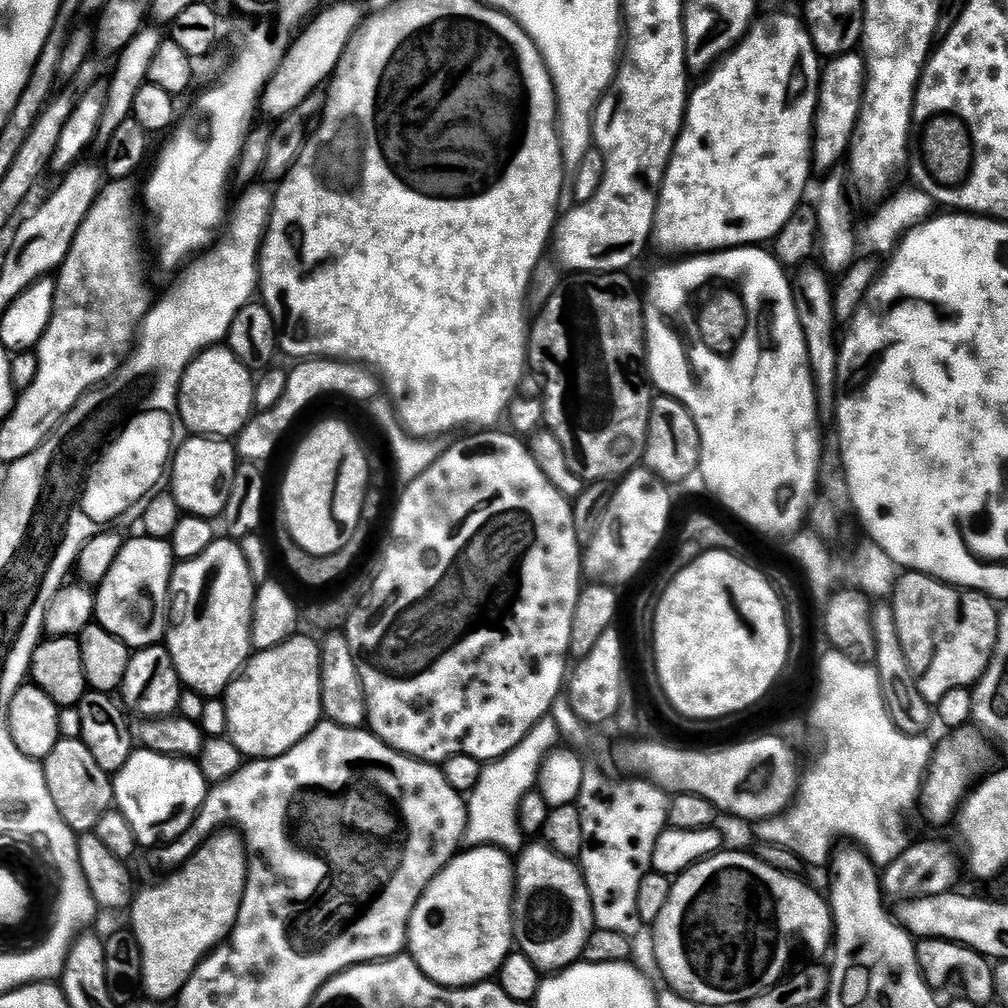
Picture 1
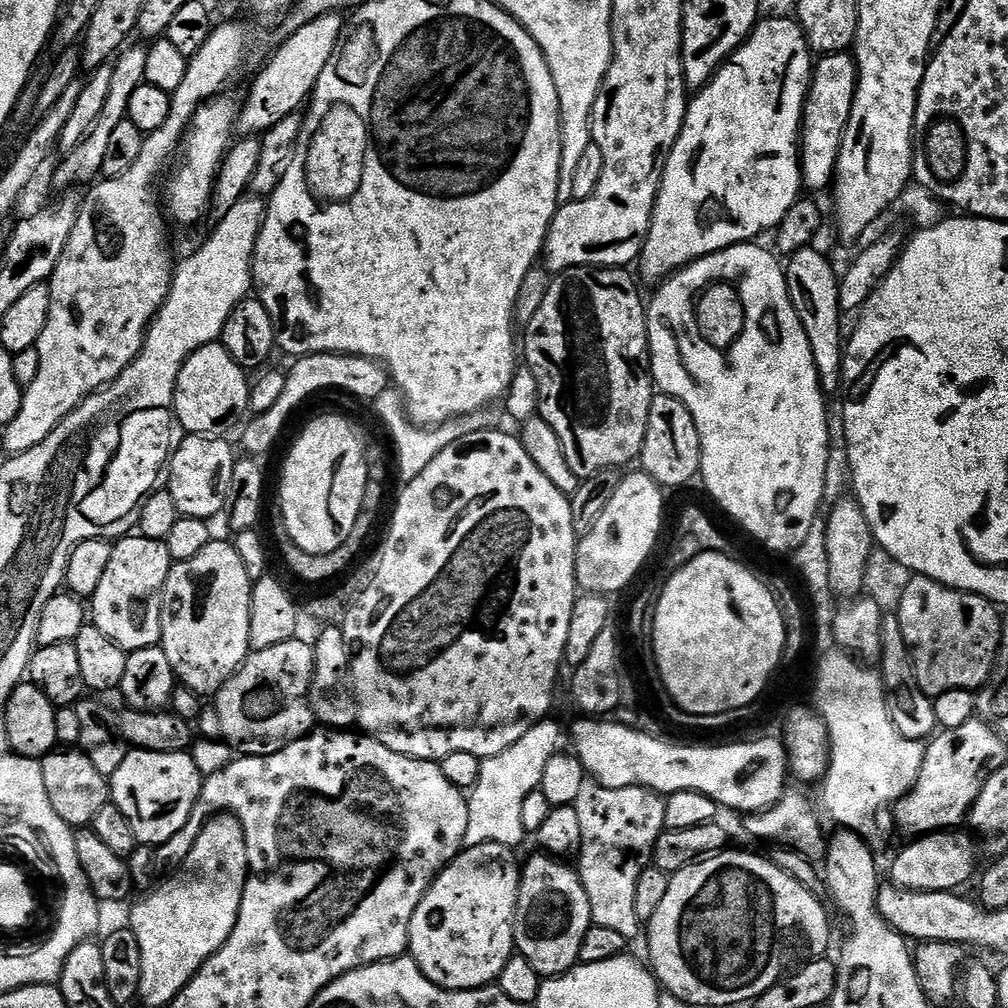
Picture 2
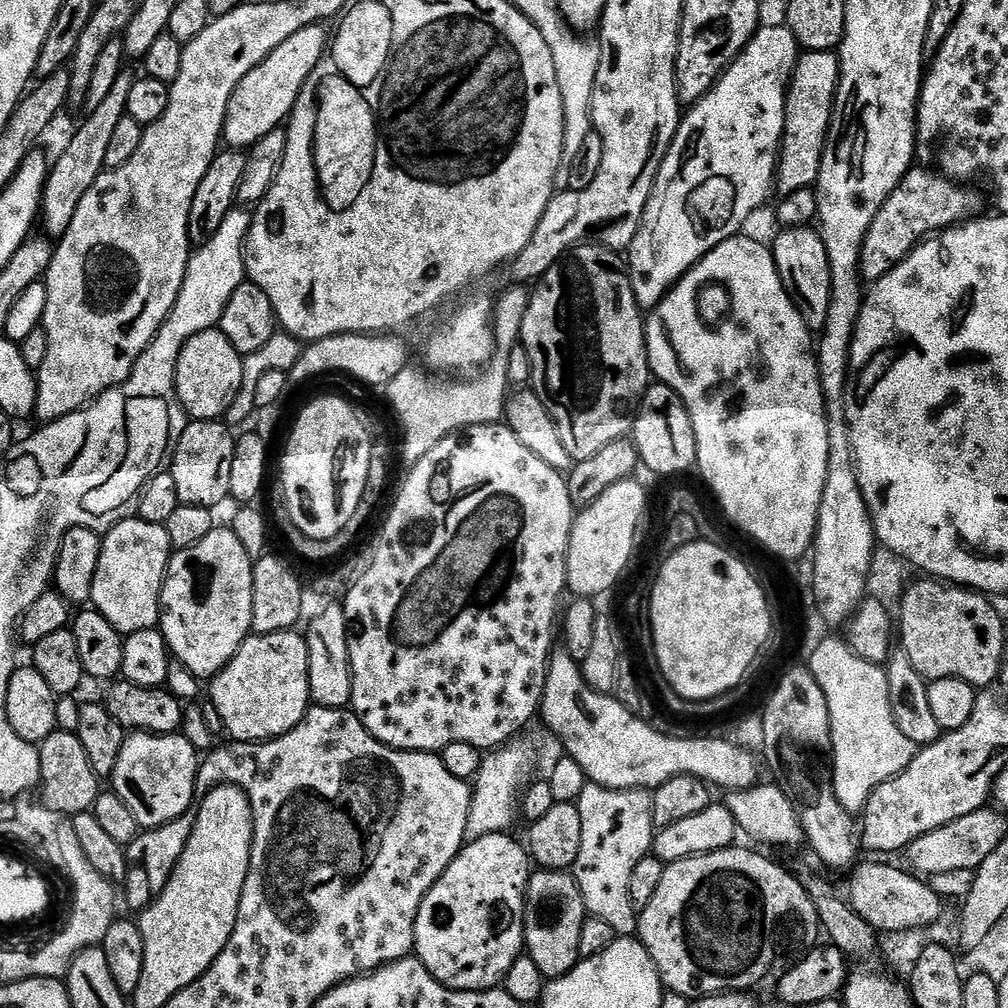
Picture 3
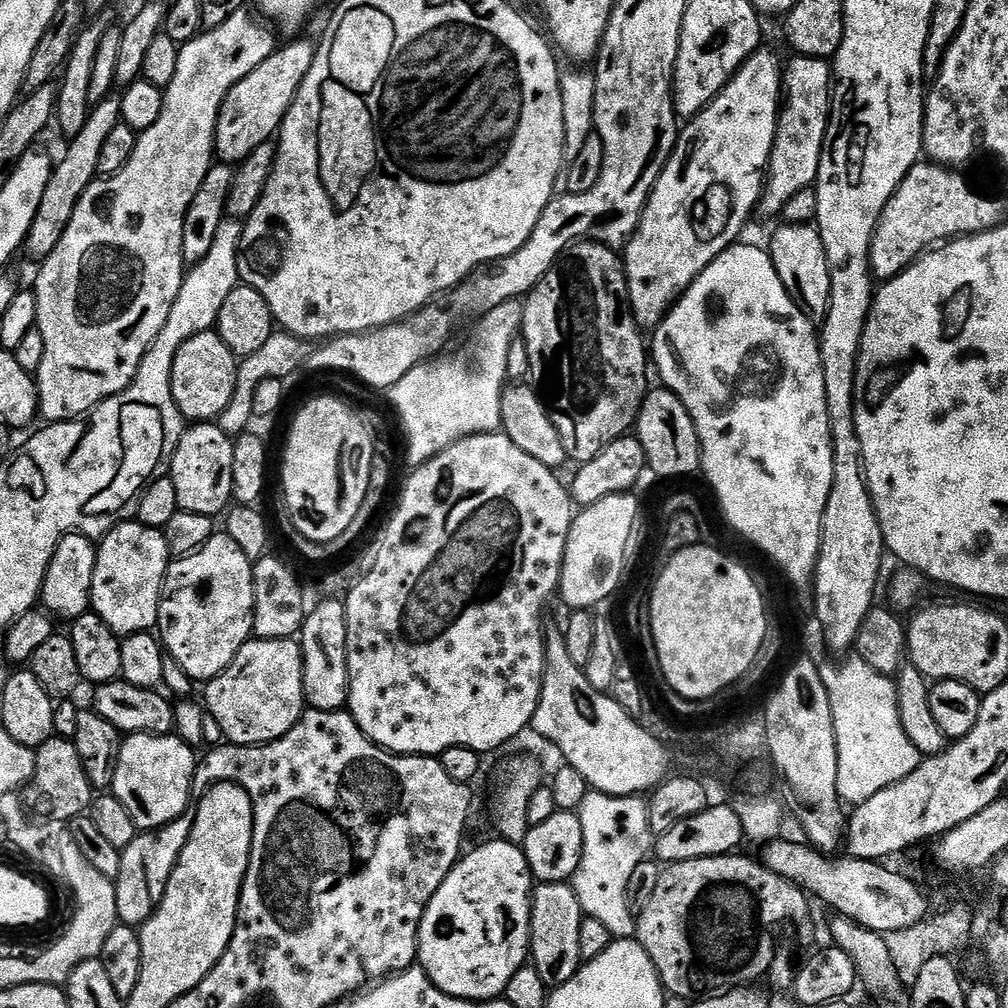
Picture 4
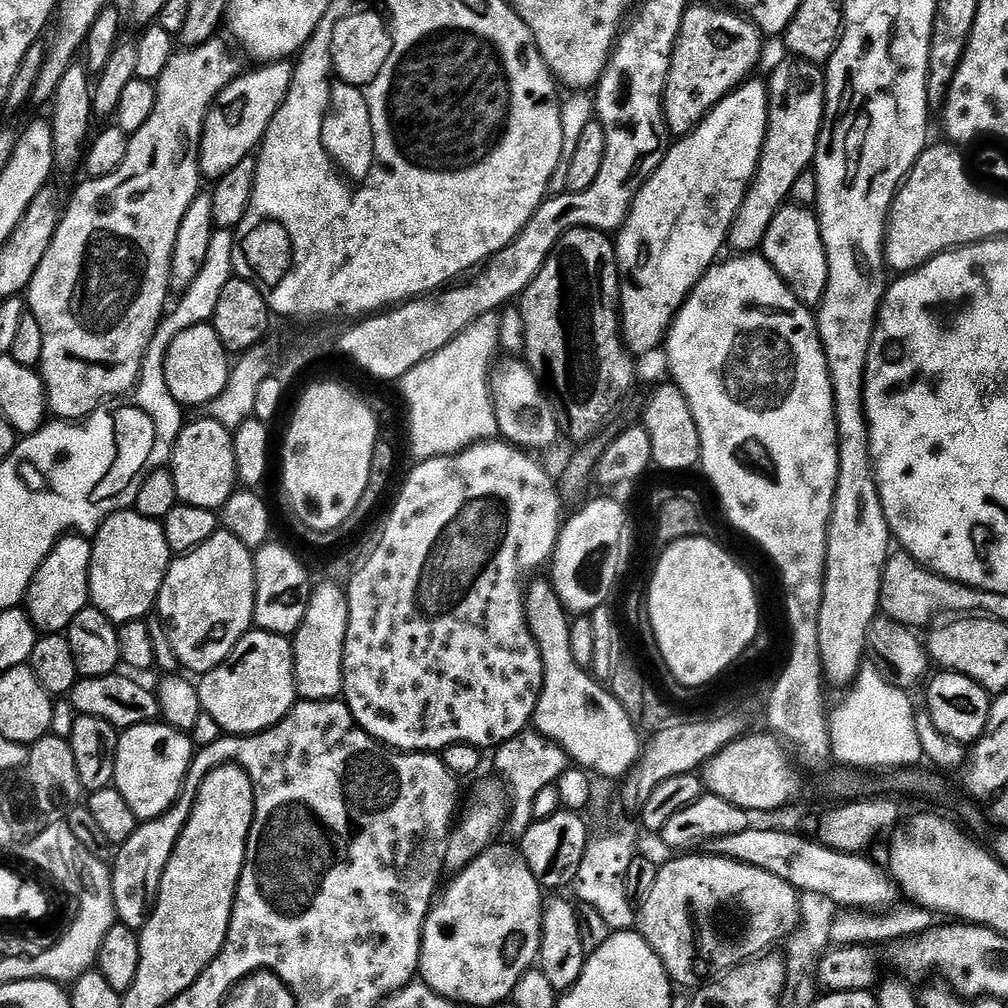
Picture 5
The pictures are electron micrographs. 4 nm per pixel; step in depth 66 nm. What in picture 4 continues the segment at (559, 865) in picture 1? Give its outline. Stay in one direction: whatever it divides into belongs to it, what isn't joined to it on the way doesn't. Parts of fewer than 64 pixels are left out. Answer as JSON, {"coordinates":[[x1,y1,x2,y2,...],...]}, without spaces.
{"coordinates":[[537,883,532,893,532,917,530,918,530,964,538,970,542,982,559,986,570,982,582,967,578,950,578,926,582,926,584,913,574,894,571,883]]}

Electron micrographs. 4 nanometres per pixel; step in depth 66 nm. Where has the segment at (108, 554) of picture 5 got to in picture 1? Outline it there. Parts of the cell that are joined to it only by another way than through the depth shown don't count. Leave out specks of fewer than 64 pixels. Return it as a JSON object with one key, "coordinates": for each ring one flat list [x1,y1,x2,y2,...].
{"coordinates":[[137,534,136,537,125,539,122,550,118,550,118,558,114,558,114,566,110,566,110,574,106,574,106,578,95,589,96,597,96,615,95,623,102,625,110,634,114,634,114,638,118,638,127,646,129,650,139,650,142,648,155,648,165,639,168,625,170,623,170,593,172,591,172,570,174,567,174,557,172,555,172,545,167,540,156,540,152,536]]}

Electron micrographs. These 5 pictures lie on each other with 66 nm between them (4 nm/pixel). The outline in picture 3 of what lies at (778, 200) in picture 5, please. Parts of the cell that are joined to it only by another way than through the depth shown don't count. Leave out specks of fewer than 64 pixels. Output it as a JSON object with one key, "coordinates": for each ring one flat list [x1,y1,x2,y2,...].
{"coordinates":[[805,51,797,59,792,82,788,86,788,101,784,111,784,138,780,146,780,158,775,183,781,197,811,189,820,177,820,163,824,146,828,142,828,128,832,125,832,110,836,106,836,88,840,85,840,57,836,52]]}

